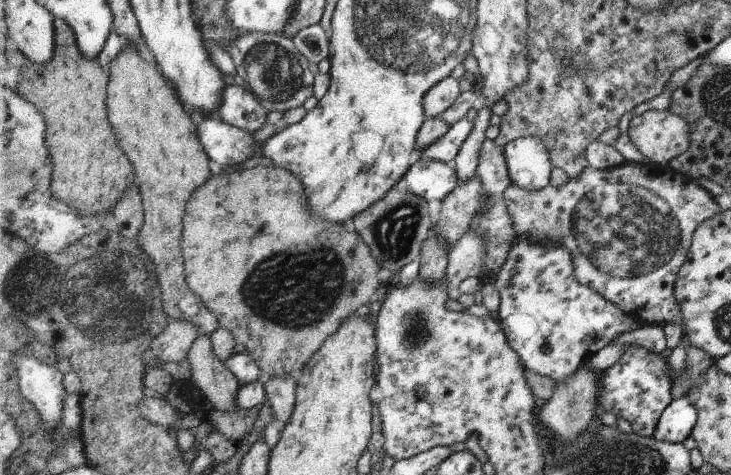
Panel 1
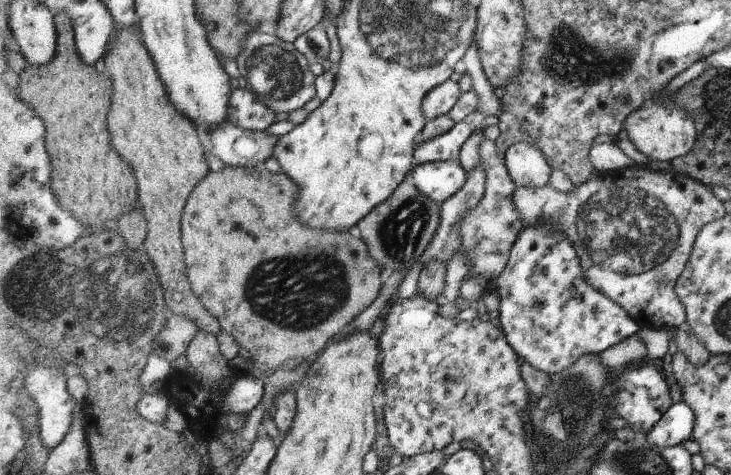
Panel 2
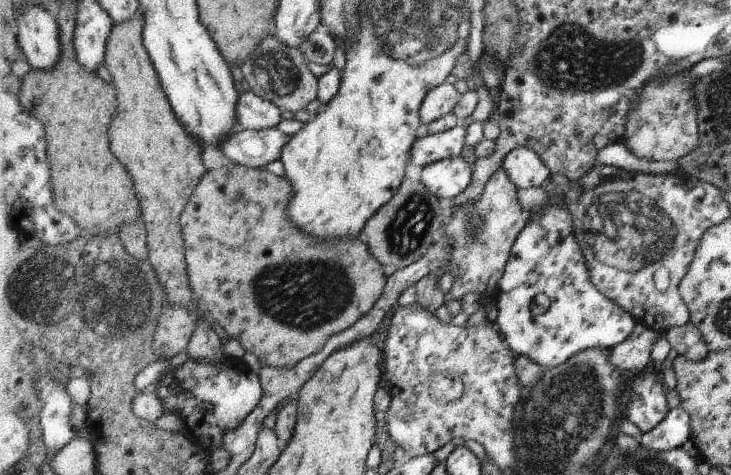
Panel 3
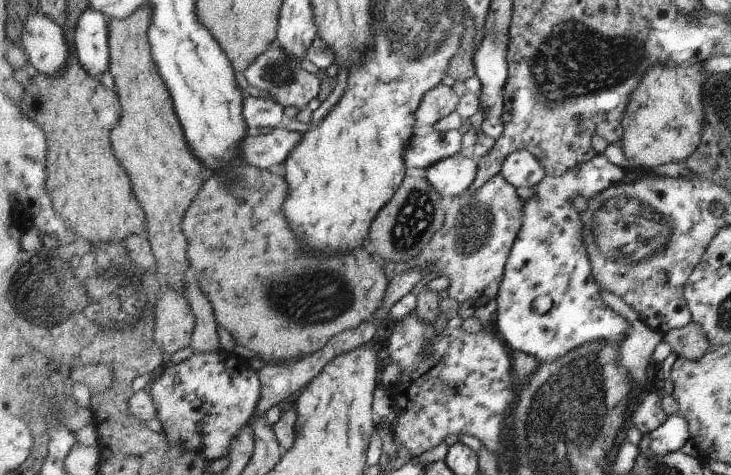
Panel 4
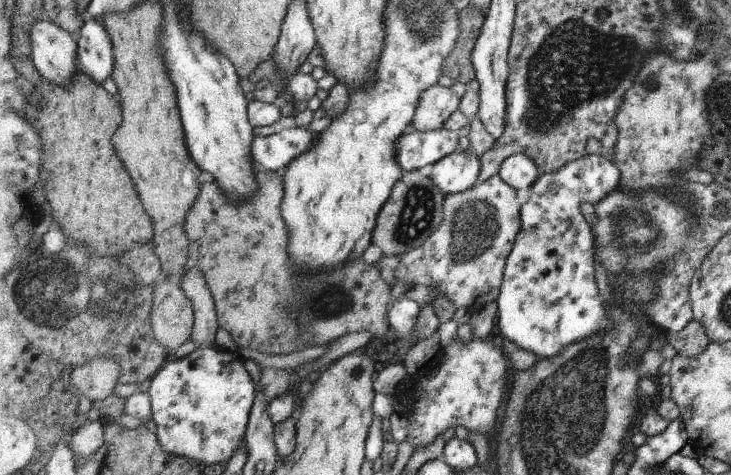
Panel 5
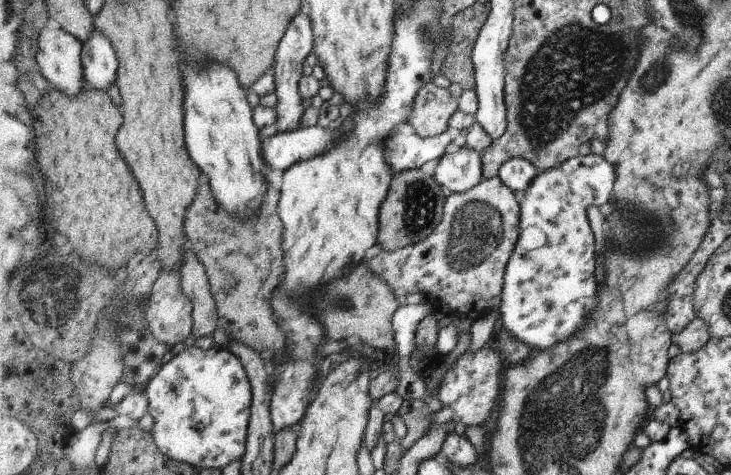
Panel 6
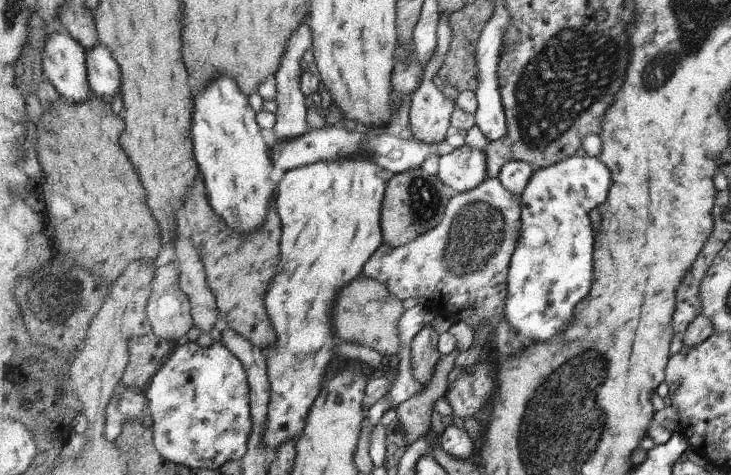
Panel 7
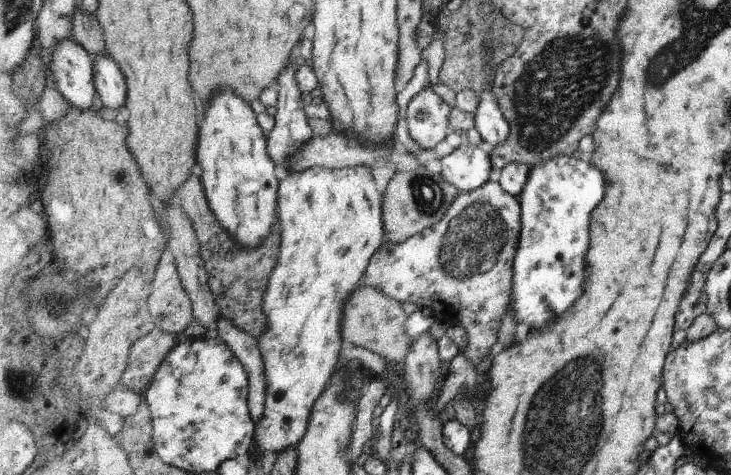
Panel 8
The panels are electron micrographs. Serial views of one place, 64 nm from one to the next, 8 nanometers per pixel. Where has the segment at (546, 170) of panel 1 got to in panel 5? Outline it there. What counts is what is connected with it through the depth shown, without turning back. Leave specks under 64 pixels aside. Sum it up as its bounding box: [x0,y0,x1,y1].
[500,154,541,190]

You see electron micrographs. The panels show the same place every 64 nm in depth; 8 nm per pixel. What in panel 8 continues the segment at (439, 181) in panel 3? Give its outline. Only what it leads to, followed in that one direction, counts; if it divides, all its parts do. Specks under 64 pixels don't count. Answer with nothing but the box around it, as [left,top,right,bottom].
[442,146,492,193]

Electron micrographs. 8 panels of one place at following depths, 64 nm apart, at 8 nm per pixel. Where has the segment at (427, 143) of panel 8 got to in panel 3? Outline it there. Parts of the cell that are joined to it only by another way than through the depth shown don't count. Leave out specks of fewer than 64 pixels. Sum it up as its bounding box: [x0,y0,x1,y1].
[420,82,460,125]

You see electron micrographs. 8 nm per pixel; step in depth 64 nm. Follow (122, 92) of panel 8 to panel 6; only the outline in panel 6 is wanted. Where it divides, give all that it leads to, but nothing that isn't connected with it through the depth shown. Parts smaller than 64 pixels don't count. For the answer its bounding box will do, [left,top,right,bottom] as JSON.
[82,26,120,91]

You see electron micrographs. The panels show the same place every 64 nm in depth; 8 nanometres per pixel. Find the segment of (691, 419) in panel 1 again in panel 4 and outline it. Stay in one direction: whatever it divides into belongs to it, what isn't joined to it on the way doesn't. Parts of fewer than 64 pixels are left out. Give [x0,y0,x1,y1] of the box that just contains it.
[637,414,690,458]

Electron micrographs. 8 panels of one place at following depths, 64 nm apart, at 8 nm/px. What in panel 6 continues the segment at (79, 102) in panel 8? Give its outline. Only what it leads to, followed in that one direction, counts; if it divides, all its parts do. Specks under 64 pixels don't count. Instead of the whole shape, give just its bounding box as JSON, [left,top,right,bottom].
[37,24,88,97]

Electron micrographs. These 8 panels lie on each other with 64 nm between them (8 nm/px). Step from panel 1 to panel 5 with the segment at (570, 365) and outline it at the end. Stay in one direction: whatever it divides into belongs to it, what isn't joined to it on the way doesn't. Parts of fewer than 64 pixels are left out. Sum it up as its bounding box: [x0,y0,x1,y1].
[497,154,620,358]

